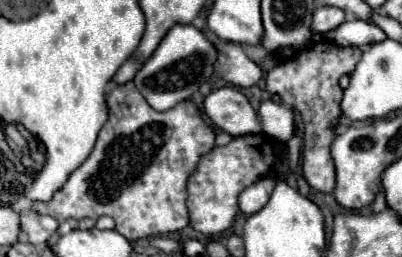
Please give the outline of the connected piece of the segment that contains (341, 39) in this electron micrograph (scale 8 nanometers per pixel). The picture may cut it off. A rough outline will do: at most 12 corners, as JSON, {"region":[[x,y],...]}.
{"region":[[358,19],[342,23],[328,39],[364,47],[384,41],[386,33]]}

